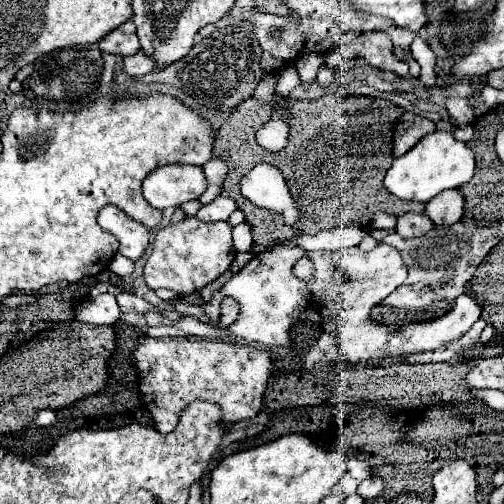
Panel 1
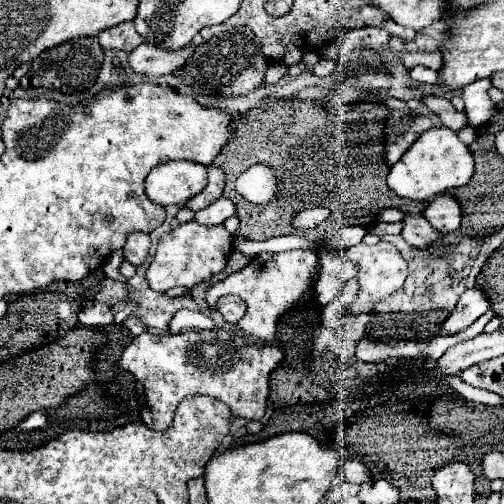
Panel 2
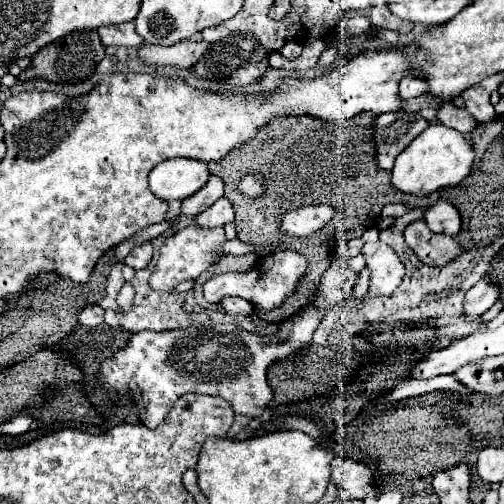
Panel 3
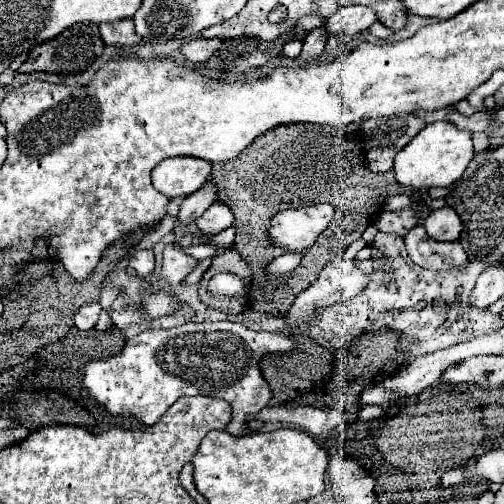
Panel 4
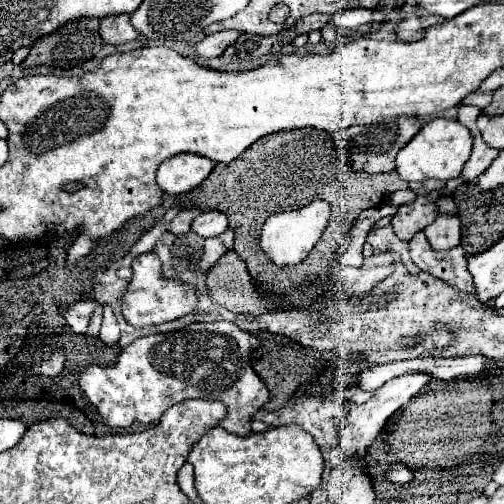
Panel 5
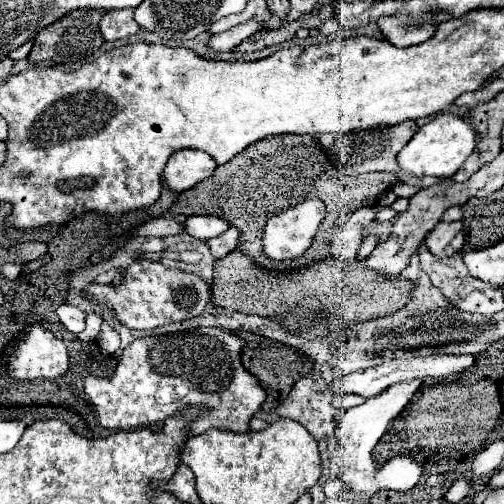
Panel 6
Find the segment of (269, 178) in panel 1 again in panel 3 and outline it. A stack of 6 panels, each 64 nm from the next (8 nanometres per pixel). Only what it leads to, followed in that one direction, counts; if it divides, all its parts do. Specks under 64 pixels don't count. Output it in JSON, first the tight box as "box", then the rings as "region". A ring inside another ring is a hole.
{"box":[240,174,264,198],"region":[[[252,174],[252,176],[246,176],[242,182],[240,182],[240,190],[246,194],[246,196],[252,196],[256,198],[258,194],[264,194],[264,186],[262,186],[262,178],[258,174]]]}

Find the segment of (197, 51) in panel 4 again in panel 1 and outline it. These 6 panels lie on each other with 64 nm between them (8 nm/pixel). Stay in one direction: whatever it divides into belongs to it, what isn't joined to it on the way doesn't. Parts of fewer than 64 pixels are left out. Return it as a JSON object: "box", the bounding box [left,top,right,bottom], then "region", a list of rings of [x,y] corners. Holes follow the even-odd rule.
{"box":[124,50,156,76],"region":[[[144,50],[126,56],[124,58],[124,70],[132,76],[144,76],[144,74],[152,74],[156,68],[156,60],[152,60],[152,56],[148,56]]]}

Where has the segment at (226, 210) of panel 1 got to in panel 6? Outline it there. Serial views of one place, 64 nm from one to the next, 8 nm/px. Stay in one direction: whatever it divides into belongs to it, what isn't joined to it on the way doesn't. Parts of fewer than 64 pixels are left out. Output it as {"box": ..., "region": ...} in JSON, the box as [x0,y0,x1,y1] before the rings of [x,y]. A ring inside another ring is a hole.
{"box":[184,216,230,240],"region":[[[190,216],[184,224],[184,230],[196,240],[210,240],[226,232],[230,224],[216,216]]]}

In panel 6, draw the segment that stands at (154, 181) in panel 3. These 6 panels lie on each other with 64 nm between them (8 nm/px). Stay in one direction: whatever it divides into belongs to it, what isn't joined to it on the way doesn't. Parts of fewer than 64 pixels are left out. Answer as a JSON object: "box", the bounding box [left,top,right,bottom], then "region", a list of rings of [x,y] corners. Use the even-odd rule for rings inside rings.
{"box":[164,150,216,192],"region":[[[178,150],[170,156],[164,168],[164,180],[170,190],[184,192],[194,184],[208,178],[216,168],[216,162],[204,150]]]}

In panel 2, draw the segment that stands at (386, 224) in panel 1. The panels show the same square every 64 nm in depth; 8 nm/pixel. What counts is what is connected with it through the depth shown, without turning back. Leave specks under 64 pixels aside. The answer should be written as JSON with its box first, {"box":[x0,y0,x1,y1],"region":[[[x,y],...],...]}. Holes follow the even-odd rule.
{"box":[378,208,404,222],"region":[[[384,208],[380,214],[378,214],[378,220],[380,222],[400,222],[404,218],[404,212],[398,210],[398,208]]]}

